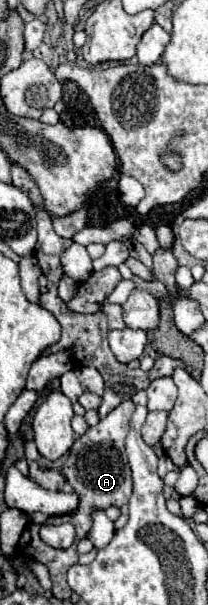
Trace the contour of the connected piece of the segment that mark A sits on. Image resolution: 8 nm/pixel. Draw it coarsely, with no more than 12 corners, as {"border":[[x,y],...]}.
{"border":[[131,399],[75,439],[63,475],[79,497],[77,541],[93,507],[123,507],[133,493],[125,435]]}

